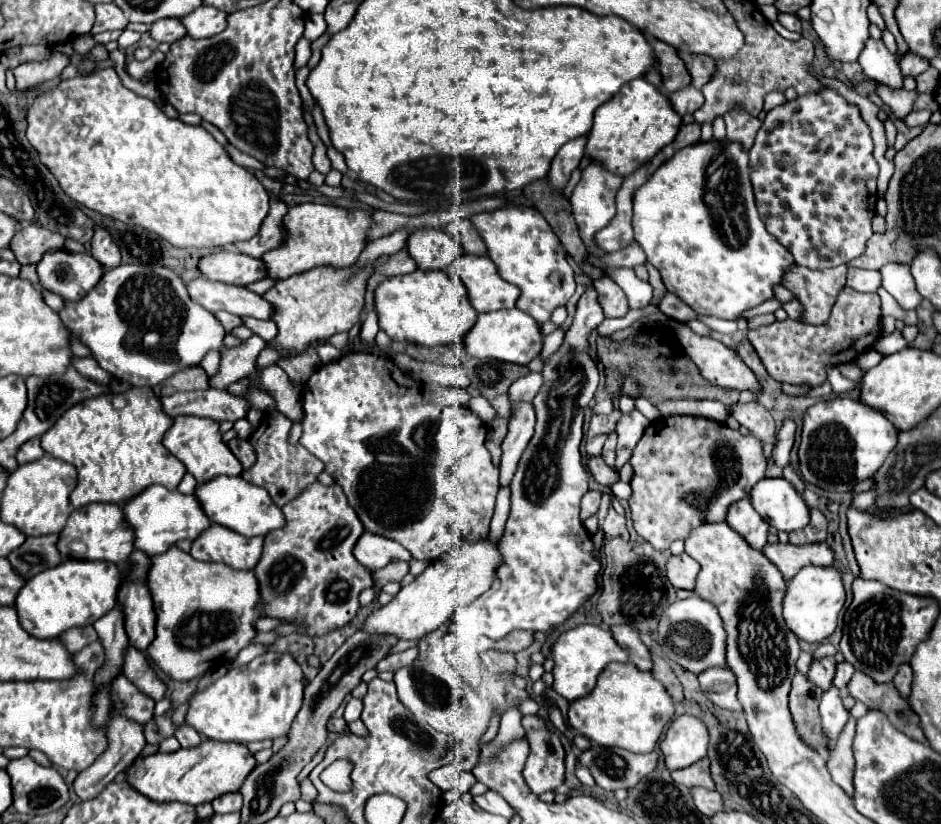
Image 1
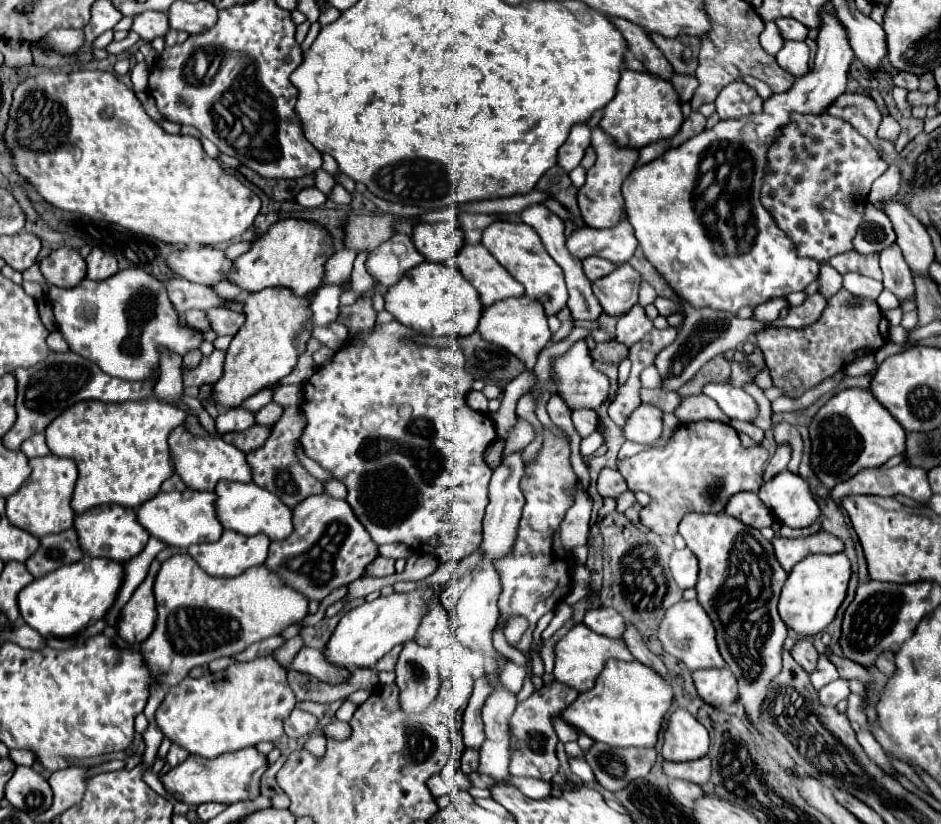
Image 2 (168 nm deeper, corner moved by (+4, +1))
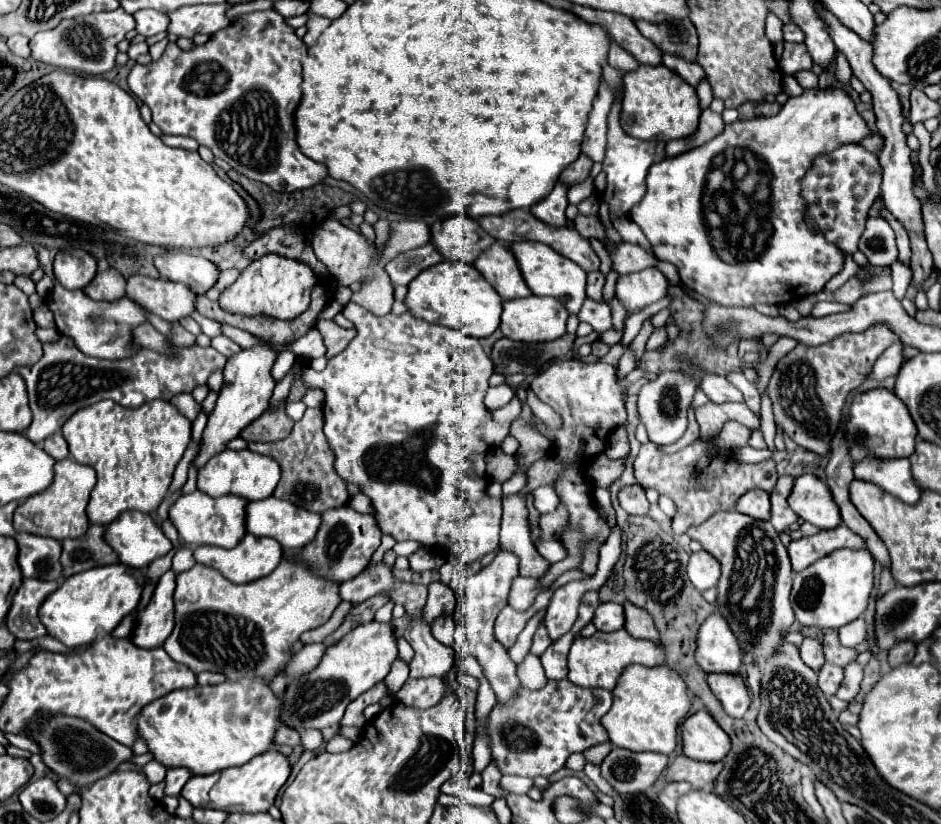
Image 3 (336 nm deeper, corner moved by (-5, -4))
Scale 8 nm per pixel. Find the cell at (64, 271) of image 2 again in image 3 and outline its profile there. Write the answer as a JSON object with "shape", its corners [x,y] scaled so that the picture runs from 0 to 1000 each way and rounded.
{"shape":[[[84,301],[65,303],[58,311],[58,337],[73,352],[90,350],[103,333],[103,316]]]}

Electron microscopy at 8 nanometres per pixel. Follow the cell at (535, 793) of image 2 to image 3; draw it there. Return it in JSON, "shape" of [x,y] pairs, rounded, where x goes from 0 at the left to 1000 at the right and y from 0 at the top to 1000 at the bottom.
{"shape":[[[535,942],[532,954],[539,956],[545,964],[560,964],[560,959],[566,954],[566,947],[562,944],[549,944],[549,942]]]}

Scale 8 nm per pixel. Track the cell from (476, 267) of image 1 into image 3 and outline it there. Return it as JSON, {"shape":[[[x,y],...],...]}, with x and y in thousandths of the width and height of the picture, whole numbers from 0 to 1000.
{"shape":[[[528,291],[524,299],[511,306],[511,311],[505,316],[505,325],[530,354],[535,364],[564,359],[564,352],[554,335],[547,308],[539,296]]]}

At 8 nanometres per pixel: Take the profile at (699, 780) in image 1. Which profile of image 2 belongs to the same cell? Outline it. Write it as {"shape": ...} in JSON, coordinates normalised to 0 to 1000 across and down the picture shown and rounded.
{"shape":[[[744,919],[729,926],[706,924],[706,938],[712,945],[727,945],[740,953],[748,953],[755,945],[755,919]]]}

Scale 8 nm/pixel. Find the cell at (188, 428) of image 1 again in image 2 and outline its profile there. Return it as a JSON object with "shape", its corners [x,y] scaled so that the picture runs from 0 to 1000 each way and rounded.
{"shape":[[[191,516],[179,528],[179,540],[181,540],[181,555],[185,569],[202,593],[227,596],[230,586],[236,581],[255,584],[255,586],[268,584],[268,574],[264,569],[259,550],[253,547],[249,540],[238,538],[236,530],[210,530],[204,528],[196,516]]]}

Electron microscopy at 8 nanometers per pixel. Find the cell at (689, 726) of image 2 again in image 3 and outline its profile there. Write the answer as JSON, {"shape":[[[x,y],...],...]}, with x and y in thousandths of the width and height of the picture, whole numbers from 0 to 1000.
{"shape":[[[743,862],[724,879],[726,915],[745,925],[764,925],[777,910],[775,891],[766,886],[753,862]]]}

